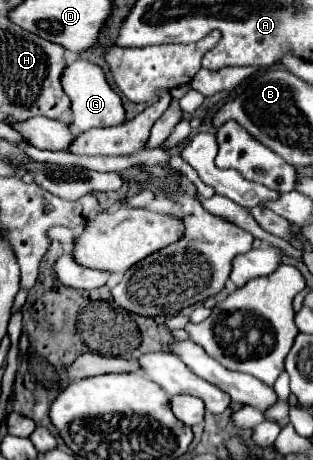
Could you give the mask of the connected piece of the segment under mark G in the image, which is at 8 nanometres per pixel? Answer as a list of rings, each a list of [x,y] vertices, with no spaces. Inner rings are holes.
[[[69,57],[61,73],[61,85],[65,95],[71,99],[73,127],[77,131],[89,131],[93,127],[105,127],[105,125],[119,125],[121,121],[125,121],[125,109],[121,105],[121,97],[109,87],[105,73],[99,65],[83,57],[77,57],[77,59]]]

